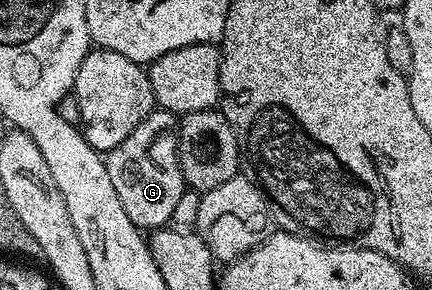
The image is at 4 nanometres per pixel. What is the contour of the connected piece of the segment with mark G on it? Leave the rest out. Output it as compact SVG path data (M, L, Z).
M154 109L122 145L107 152L104 164L118 193L118 201L122 201L122 209L130 213L130 221L134 221L136 227L159 229L172 223L174 208L186 190L180 168L177 116L171 111Z

